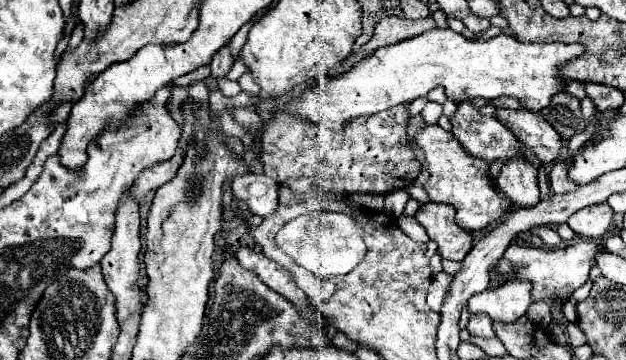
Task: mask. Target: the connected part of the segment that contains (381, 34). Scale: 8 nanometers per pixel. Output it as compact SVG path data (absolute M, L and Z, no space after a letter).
M385 17L381 19L377 25L375 25L375 33L373 37L351 57L347 57L339 69L337 69L337 75L339 73L345 73L347 69L351 69L355 63L359 63L363 57L367 57L369 53L373 53L377 47L383 47L383 45L391 45L391 43L397 43L401 39L409 39L409 37L415 37L423 31L429 31L429 29L435 29L435 21L433 17L425 17L425 19L417 19L417 21L411 21L411 19L403 19L403 17Z

